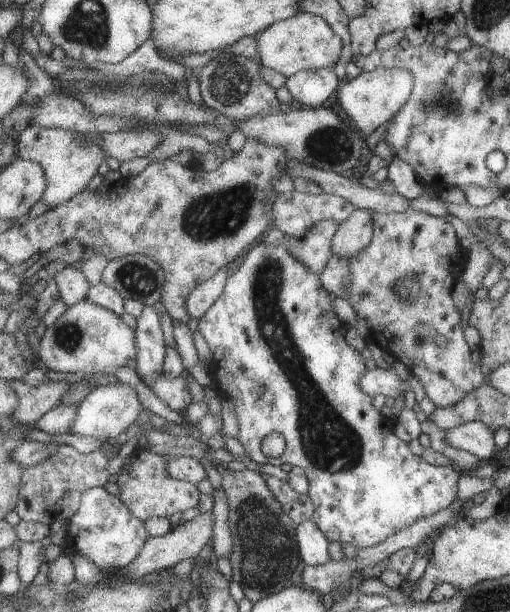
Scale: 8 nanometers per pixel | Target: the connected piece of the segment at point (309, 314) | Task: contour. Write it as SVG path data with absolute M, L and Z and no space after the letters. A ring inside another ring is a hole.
M285 237L275 246L265 246L265 244L260 243L250 249L237 270L227 278L220 298L205 311L203 316L198 318L196 328L211 351L210 367L212 378L215 381L215 391L220 397L230 398L233 402L238 422L238 430L234 438L237 438L243 446L247 458L258 465L272 464L273 466L279 466L283 462L288 462L292 466L302 468L308 480L306 495L311 498L315 509L309 518L311 522L319 528L328 541L338 542L339 544L345 542L345 544L350 544L355 548L364 549L380 543L394 532L415 523L417 519L432 515L434 512L447 507L456 498L456 482L460 472L454 466L430 465L428 461L424 461L423 458L417 456L417 452L413 452L413 448L409 447L409 442L406 443L405 440L401 440L401 436L397 436L397 432L393 432L396 421L393 417L388 417L383 414L382 410L379 410L380 399L369 396L361 390L360 380L367 370L365 368L365 352L357 351L357 348L353 348L353 344L349 344L349 336L345 336L345 332L349 332L350 324L345 324L345 320L341 320L341 316L337 316L337 308L333 307L334 297L336 296L333 293L325 291L325 288L321 286L321 275L315 276L315 274L309 272L309 269L306 269L296 259L296 256L293 256L292 252L289 252L289 244L287 244ZM270 432L279 432L284 438L284 450L281 456L274 459L262 456L259 450L261 440Z

